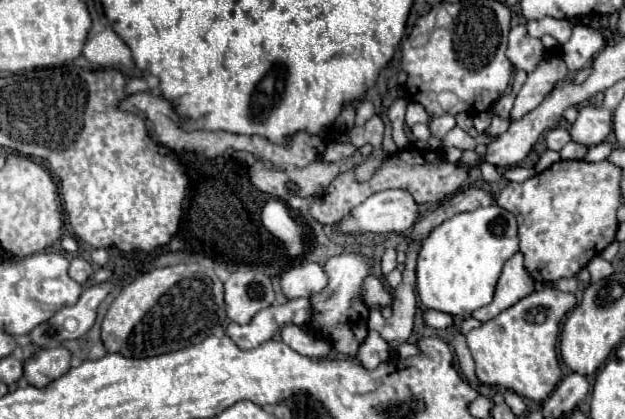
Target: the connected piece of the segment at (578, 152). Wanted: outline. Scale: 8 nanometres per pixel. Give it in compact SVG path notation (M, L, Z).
M570 141L560 151L560 156L562 160L581 160L585 156L586 151L587 148L583 147L583 145L577 145L574 141Z

